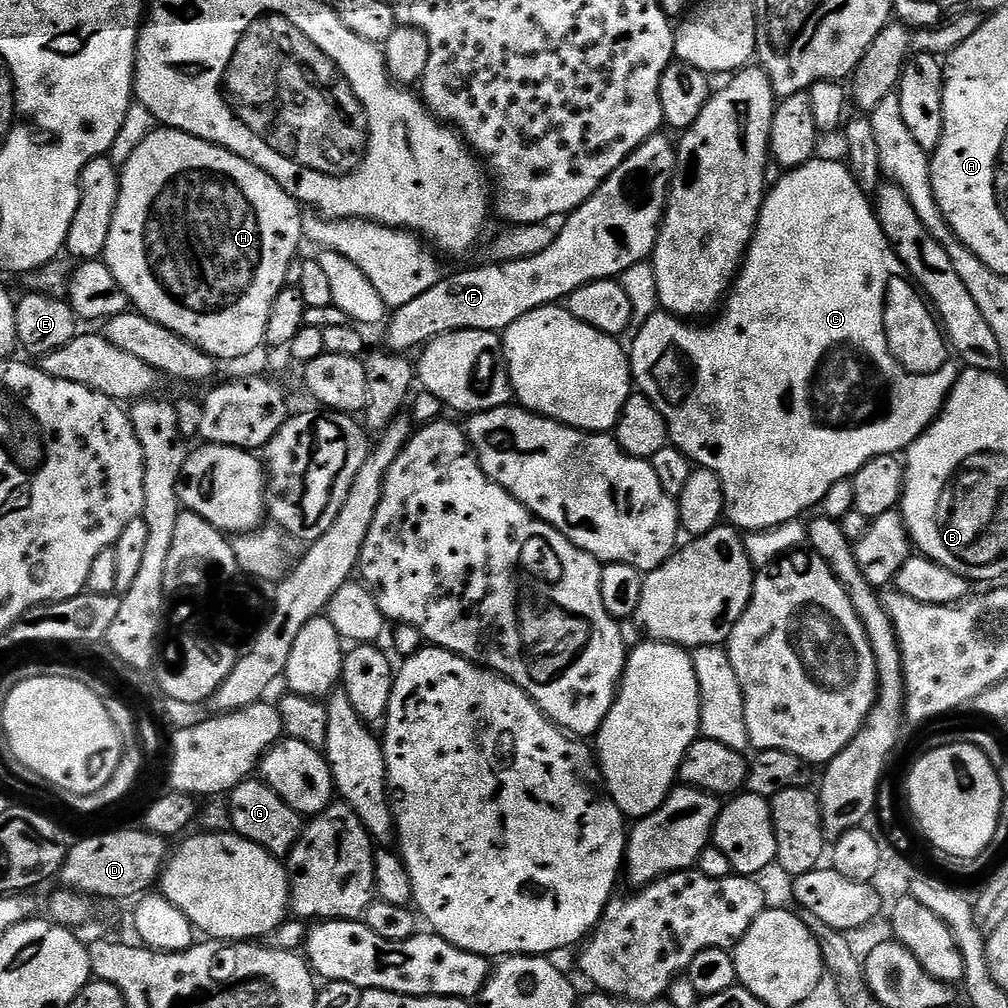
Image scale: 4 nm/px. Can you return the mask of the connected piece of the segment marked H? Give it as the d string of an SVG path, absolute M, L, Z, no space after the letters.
M157 127L155 132L130 154L130 158L119 169L120 193L118 206L114 210L114 218L110 224L110 238L106 240L104 264L114 274L118 286L128 295L128 303L135 311L146 318L158 322L158 326L166 326L166 330L174 330L182 338L186 338L194 346L198 346L206 354L210 354L217 362L224 360L240 360L248 356L256 347L264 344L266 334L266 318L270 318L270 306L274 298L286 287L284 280L288 276L288 267L302 245L301 205L274 178L270 178L258 166L246 162L246 158L236 156L230 150L219 148L216 144L206 142L197 136L180 132L176 128Z

